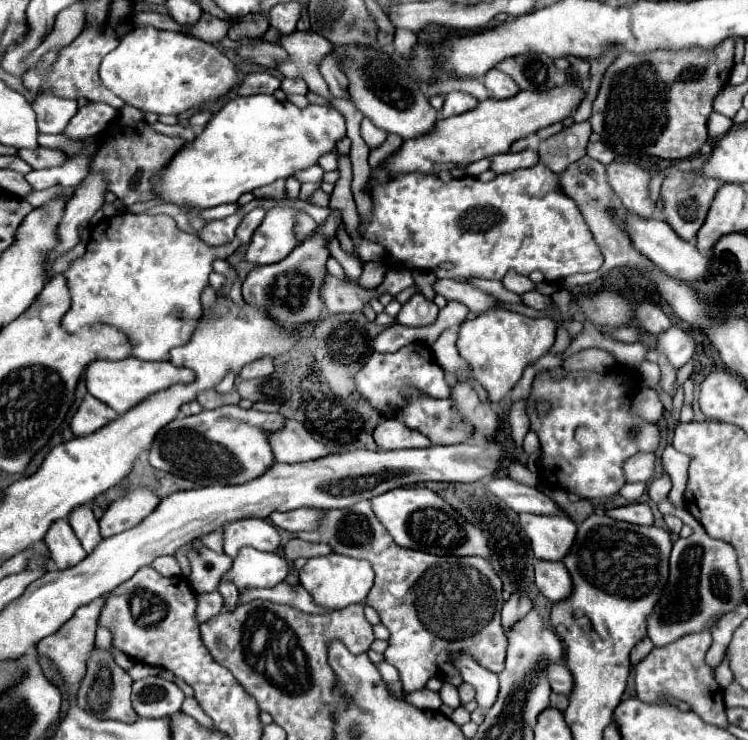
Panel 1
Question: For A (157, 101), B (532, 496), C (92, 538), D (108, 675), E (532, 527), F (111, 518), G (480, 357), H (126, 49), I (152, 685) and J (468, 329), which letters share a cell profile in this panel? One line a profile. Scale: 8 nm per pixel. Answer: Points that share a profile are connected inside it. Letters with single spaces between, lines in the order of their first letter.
A H
B
C
D
E
F
G J
I

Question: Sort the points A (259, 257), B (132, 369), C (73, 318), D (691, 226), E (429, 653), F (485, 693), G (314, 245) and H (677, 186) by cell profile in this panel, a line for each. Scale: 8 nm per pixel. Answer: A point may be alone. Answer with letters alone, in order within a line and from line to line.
A
B
C
D H
E
F
G

